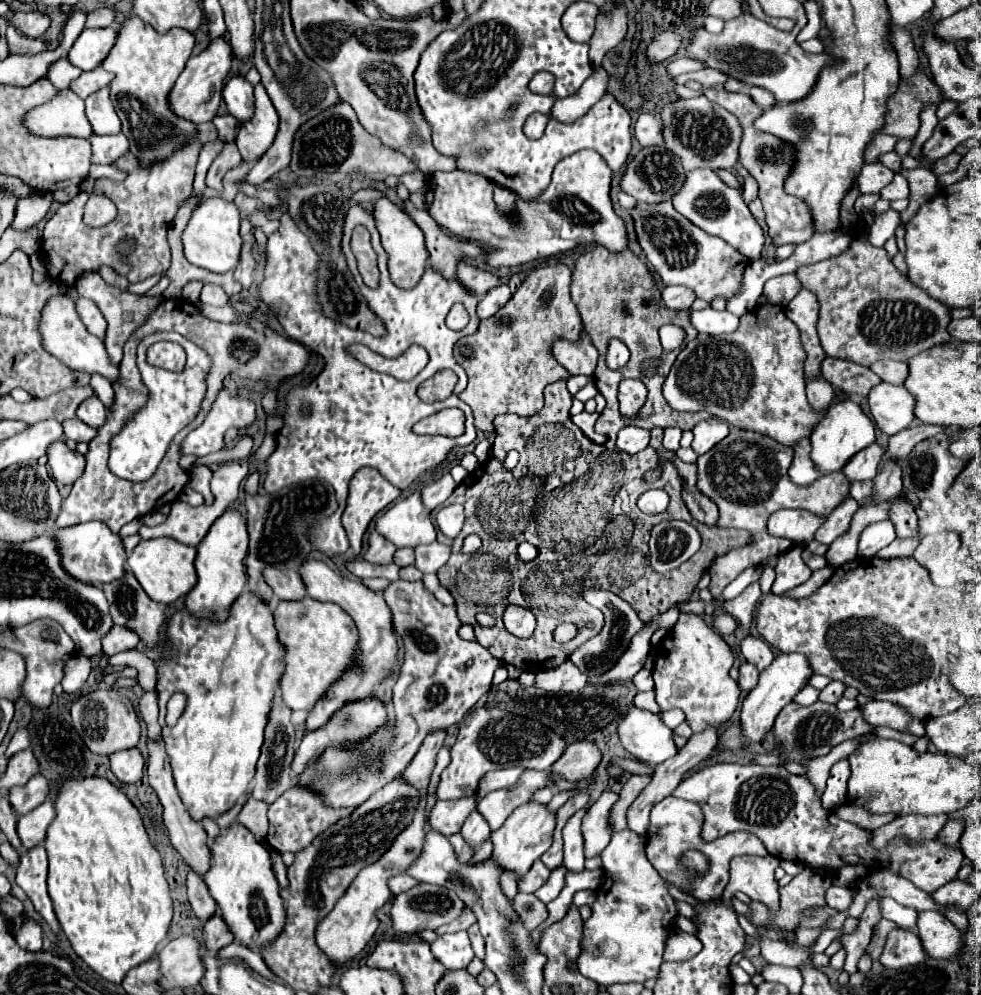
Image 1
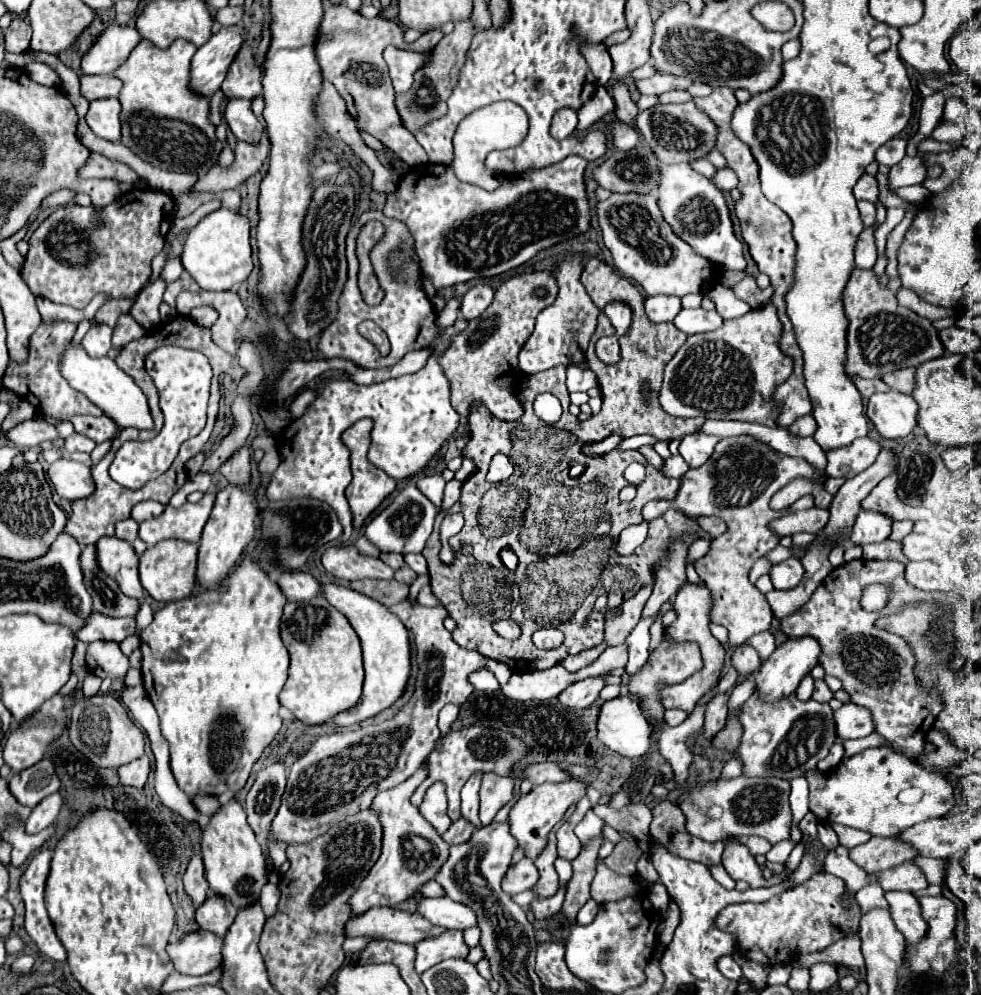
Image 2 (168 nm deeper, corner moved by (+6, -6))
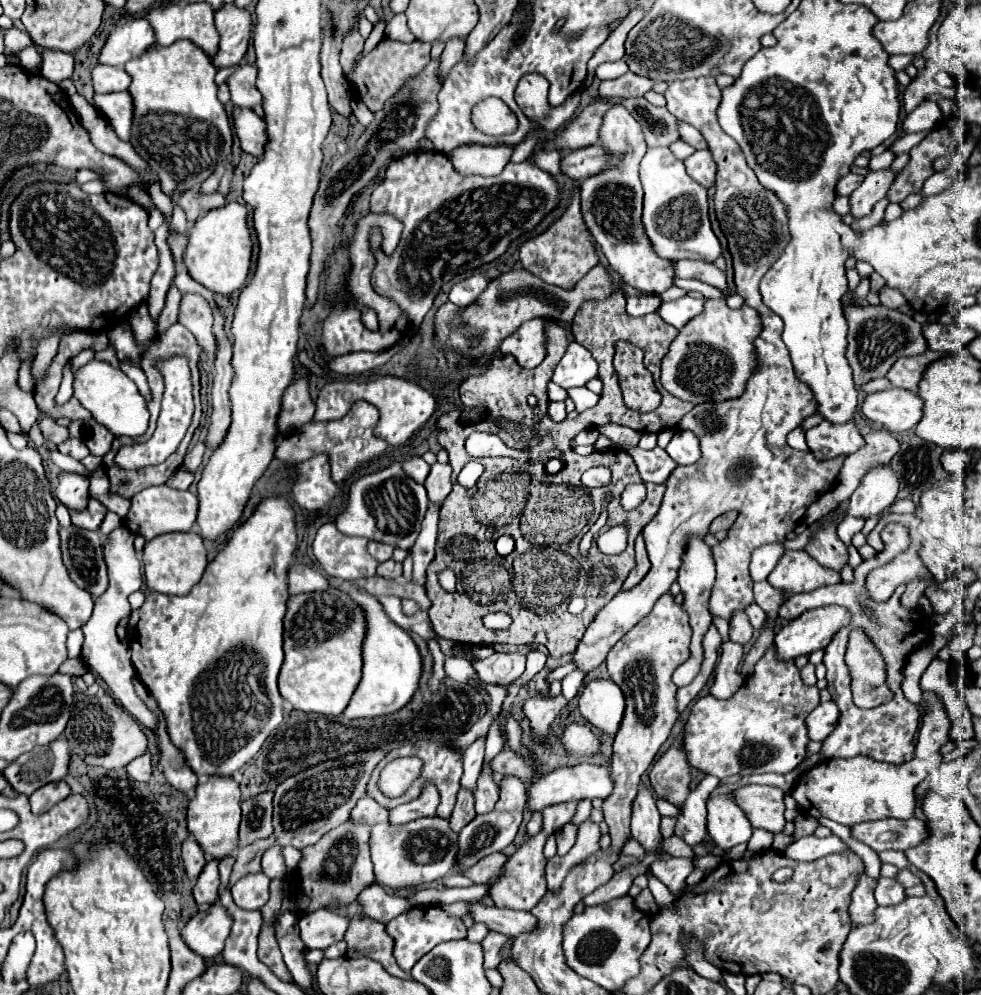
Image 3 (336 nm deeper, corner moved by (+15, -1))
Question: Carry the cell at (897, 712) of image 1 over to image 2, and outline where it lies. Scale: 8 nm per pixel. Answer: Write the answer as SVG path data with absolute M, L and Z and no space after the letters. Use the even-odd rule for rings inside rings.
M845 703L833 715L835 715L835 729L837 729L837 739L839 741L859 739L859 737L865 737L865 735L873 733L871 713L863 707L859 707L859 705Z

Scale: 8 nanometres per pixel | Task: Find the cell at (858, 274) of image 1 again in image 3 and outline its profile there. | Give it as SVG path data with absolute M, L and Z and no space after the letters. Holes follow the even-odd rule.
M848 304L844 306L844 316L848 320L848 350L846 358L854 372L854 382L860 388L860 384L866 384L866 380L884 378L888 368L902 358L902 356L916 356L928 350L928 344L922 336L922 326L912 316L902 314L898 310L890 310L884 304L872 306L858 306Z

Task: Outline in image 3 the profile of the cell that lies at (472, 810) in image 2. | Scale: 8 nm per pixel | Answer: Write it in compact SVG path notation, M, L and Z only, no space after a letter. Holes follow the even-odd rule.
M476 740L472 746L466 748L464 752L464 774L460 780L460 786L474 792L476 790L476 780L482 770L482 758L484 758L484 742L486 740Z

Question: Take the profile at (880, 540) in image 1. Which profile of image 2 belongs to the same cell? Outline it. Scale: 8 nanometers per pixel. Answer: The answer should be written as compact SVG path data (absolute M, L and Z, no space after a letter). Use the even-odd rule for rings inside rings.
M861 509L859 515L857 515L857 519L855 519L855 525L853 525L853 531L851 531L849 539L855 545L879 543L879 541L883 541L883 539L889 537L891 523L893 521L891 521L889 515Z

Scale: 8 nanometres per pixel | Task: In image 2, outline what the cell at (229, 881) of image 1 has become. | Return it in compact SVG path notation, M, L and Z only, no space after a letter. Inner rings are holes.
M229 799L203 827L201 857L205 861L205 873L209 889L217 895L229 897L235 907L251 905L259 899L261 887L267 883L267 867L263 849L247 823L247 813L237 799Z

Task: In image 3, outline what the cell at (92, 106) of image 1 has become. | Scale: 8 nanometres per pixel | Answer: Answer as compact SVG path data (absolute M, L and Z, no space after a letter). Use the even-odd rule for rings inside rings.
M128 92L94 94L94 106L110 122L118 138L128 140L128 128L132 120L132 98L128 96Z

